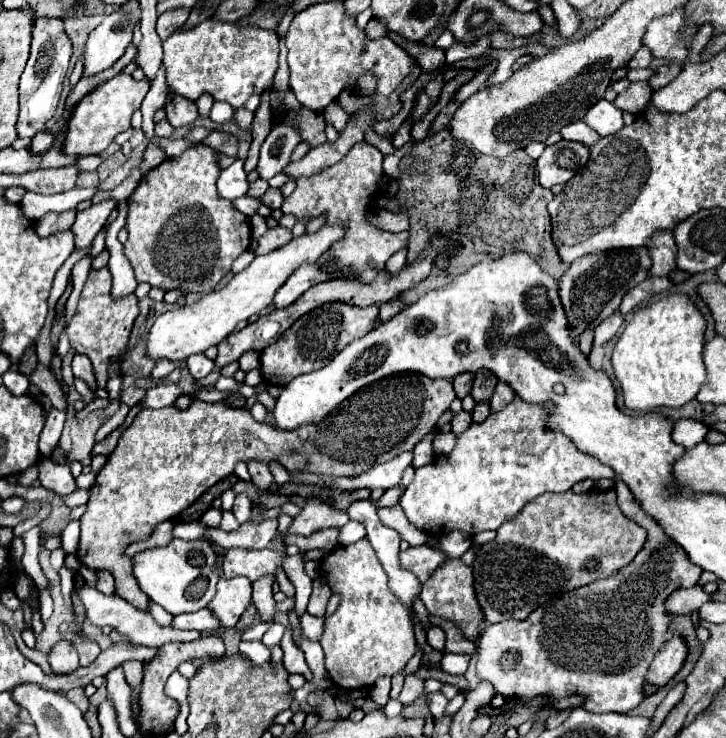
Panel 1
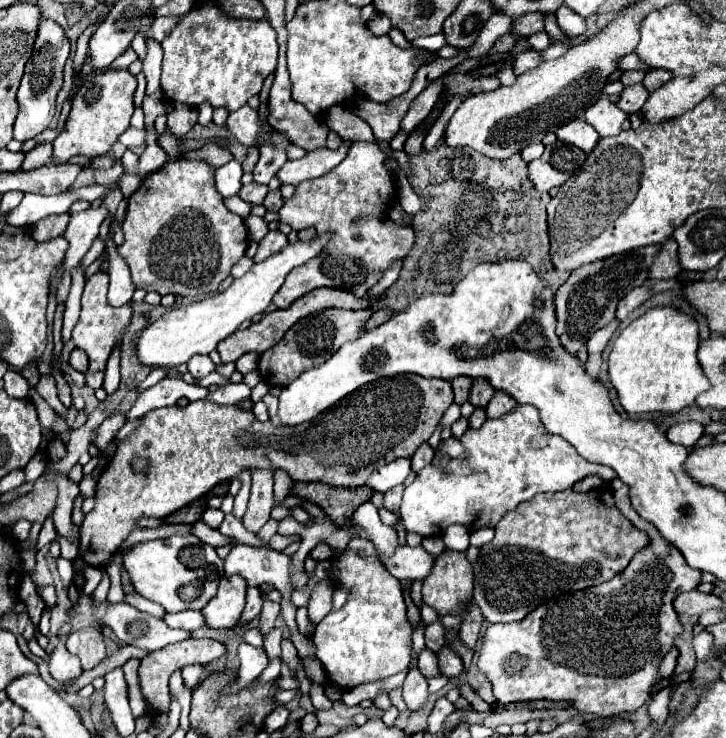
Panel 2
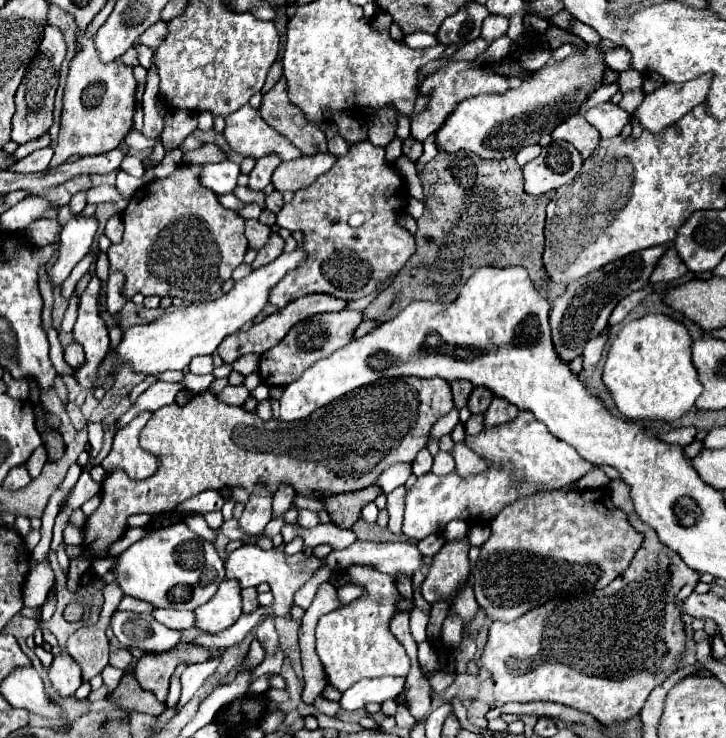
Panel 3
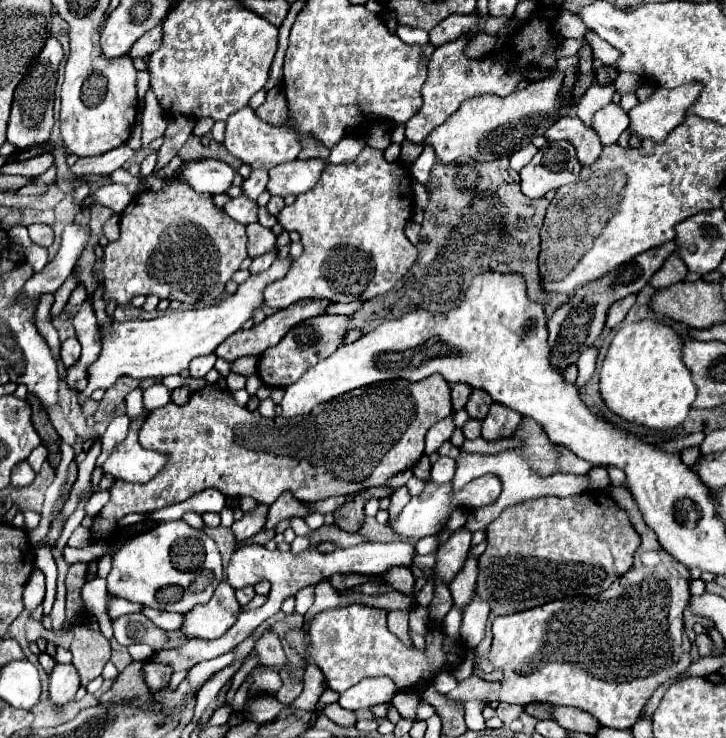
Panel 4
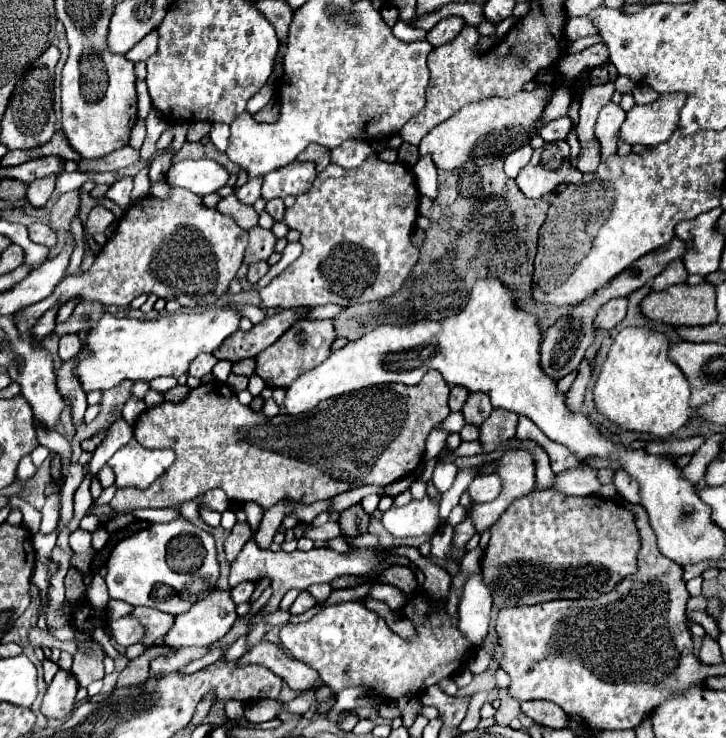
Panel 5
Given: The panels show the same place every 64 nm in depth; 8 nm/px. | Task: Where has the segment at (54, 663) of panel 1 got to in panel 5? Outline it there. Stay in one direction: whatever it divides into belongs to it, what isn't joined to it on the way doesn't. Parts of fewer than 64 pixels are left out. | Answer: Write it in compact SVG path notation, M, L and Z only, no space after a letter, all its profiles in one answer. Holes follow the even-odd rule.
M60 668L44 696L42 714L48 718L64 718L76 704L76 692L78 682L72 678L72 672Z

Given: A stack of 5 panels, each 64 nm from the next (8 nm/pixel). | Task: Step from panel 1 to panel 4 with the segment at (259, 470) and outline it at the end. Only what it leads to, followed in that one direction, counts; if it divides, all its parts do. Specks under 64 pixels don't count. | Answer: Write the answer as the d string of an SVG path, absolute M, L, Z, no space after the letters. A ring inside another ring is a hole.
M258 502L256 508L248 514L244 514L240 520L236 520L232 524L232 532L236 536L236 540L246 540L250 536L254 536L256 532L260 532L266 524L266 518L268 518L268 504L262 504Z

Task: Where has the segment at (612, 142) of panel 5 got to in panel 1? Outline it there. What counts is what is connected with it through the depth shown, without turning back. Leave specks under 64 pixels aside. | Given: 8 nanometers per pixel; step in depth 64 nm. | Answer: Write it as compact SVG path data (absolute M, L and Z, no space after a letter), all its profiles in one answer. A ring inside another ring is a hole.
M600 100L596 102L584 116L584 122L596 130L600 136L608 136L608 134L616 134L622 126L622 110L618 110L612 102L608 100Z

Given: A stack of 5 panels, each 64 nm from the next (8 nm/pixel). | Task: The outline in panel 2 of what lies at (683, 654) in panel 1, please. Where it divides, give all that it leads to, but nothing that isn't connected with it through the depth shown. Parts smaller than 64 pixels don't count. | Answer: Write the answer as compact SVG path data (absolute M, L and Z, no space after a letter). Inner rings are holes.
M672 646L672 648L668 650L668 654L666 654L666 656L662 658L662 662L660 662L658 676L660 676L660 678L668 678L668 676L674 672L676 662L678 662L678 648L676 648L676 646Z

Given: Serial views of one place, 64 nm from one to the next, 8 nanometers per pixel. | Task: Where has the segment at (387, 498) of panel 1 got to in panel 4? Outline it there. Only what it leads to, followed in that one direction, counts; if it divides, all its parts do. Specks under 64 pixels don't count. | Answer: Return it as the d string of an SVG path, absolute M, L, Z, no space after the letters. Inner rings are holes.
M402 486L402 488L398 488L392 496L390 496L390 508L388 508L388 512L391 518L398 516L400 512L402 512L402 508L406 506L406 502L410 500L410 492L408 492L408 488L406 486Z

